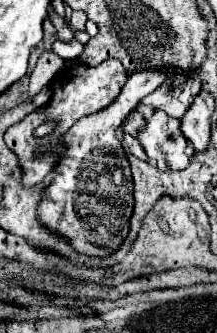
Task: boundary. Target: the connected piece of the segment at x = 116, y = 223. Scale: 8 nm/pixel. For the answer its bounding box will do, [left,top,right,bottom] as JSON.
[39,71,167,255]

